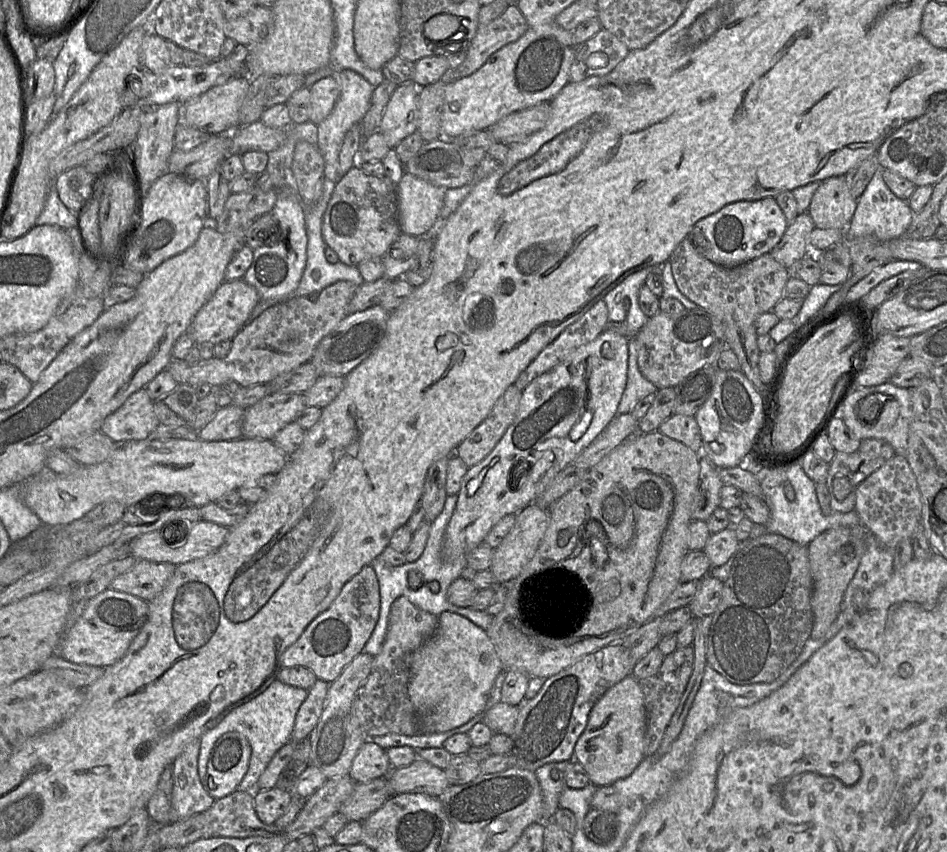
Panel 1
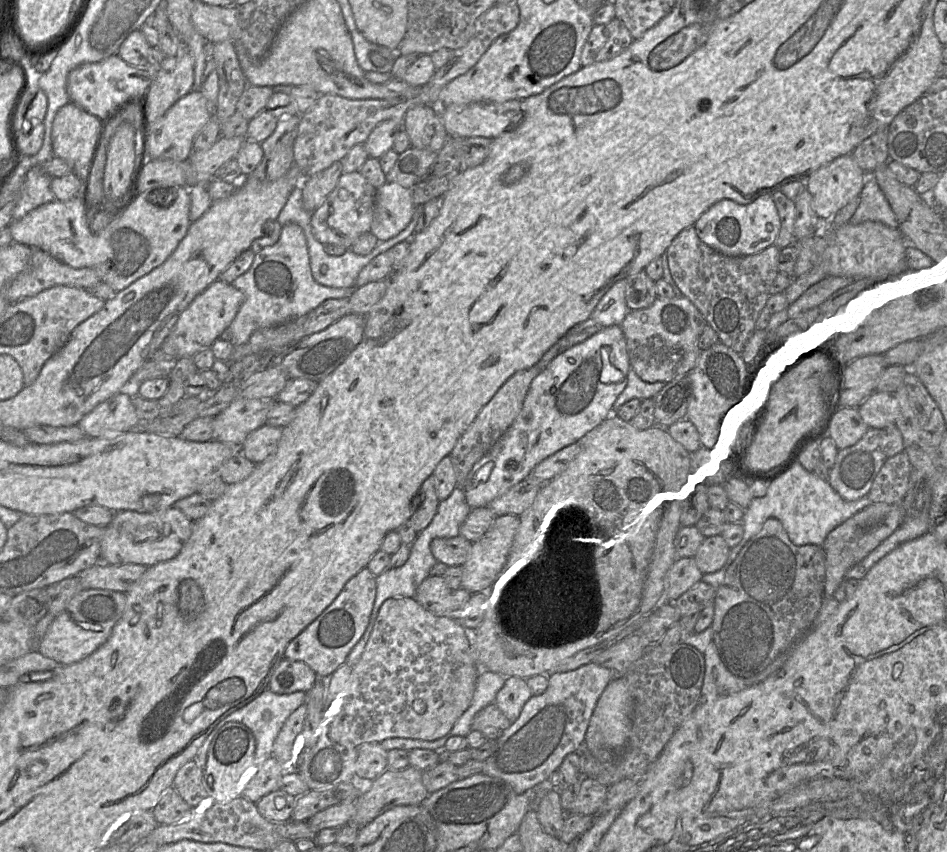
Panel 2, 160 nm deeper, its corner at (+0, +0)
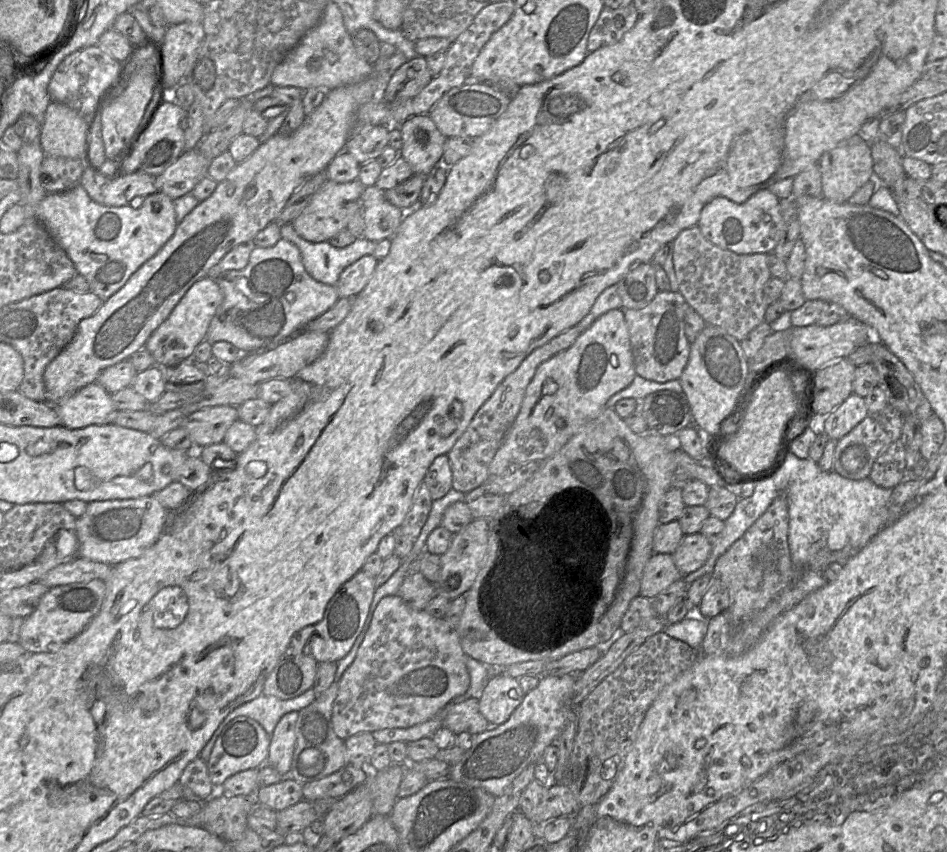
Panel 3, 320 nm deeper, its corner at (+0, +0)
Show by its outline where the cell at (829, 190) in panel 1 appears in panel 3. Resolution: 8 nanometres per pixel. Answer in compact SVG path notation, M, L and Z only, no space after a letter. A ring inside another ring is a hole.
M857 134L844 141L822 155L819 169L823 198L836 204L848 202L857 190L870 181L874 173L870 140L864 134Z

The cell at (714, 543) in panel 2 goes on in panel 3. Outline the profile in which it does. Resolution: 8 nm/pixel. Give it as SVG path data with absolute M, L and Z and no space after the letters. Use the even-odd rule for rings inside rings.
M700 533L684 535L672 555L680 574L684 577L702 567L712 550L711 543Z

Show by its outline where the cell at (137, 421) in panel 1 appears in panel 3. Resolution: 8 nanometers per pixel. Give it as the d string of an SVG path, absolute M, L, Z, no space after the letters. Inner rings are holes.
M97 383L81 388L54 406L61 425L70 429L112 424L116 410L111 394Z

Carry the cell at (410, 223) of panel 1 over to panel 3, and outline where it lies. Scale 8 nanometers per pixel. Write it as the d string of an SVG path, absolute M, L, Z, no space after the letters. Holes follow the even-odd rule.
M373 185L366 186L362 194L363 237L375 242L391 239L406 214L406 211L387 201L384 191Z

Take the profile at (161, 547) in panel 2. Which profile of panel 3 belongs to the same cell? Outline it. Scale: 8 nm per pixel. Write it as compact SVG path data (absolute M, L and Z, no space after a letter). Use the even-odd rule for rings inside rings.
M154 496L89 502L85 513L76 519L78 557L112 566L137 558L159 539L166 517L167 509Z

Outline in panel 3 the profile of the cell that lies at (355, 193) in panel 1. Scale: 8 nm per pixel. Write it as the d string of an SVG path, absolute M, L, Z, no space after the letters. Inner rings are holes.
M358 179L347 183L328 180L313 195L302 213L290 224L295 232L306 241L312 243L328 241L338 232L347 228L351 217L362 208L364 188Z

